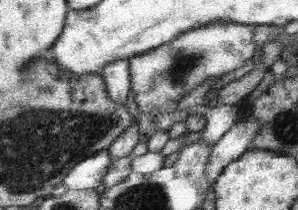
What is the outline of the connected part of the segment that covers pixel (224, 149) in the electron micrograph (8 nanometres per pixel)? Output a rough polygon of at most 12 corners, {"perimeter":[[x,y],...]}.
{"perimeter":[[253,119],[235,122],[210,151],[210,186],[222,168],[248,149]]}

